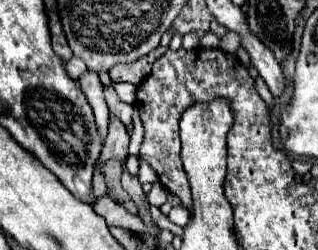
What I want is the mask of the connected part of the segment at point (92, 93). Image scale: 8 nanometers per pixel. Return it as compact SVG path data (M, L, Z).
M86 72L82 78L80 78L80 88L82 92L86 94L92 110L94 110L94 116L96 116L96 128L98 128L98 134L102 140L106 140L106 134L108 134L108 120L110 120L110 112L106 108L106 100L104 100L104 94L102 94L102 82L98 78L96 72Z

